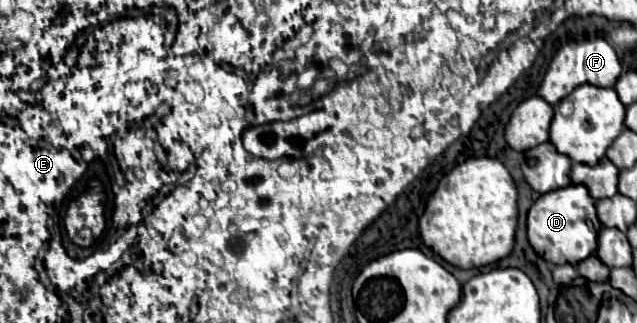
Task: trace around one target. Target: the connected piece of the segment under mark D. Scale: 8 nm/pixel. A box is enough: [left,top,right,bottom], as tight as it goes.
[528,185,602,265]

